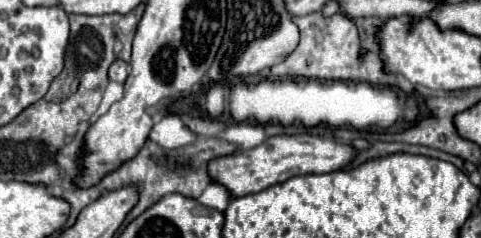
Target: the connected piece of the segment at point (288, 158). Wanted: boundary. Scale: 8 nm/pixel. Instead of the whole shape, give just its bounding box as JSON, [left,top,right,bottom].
[209,134,357,196]

